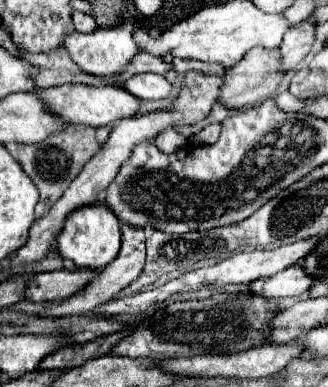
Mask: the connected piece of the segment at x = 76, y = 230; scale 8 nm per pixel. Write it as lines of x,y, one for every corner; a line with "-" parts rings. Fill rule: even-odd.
92,204
84,208
76,208
76,212
70,212
64,220
64,228
58,242
58,252
64,258
70,258
80,268
106,268
120,250
120,220
116,220
116,214
108,210
106,204

